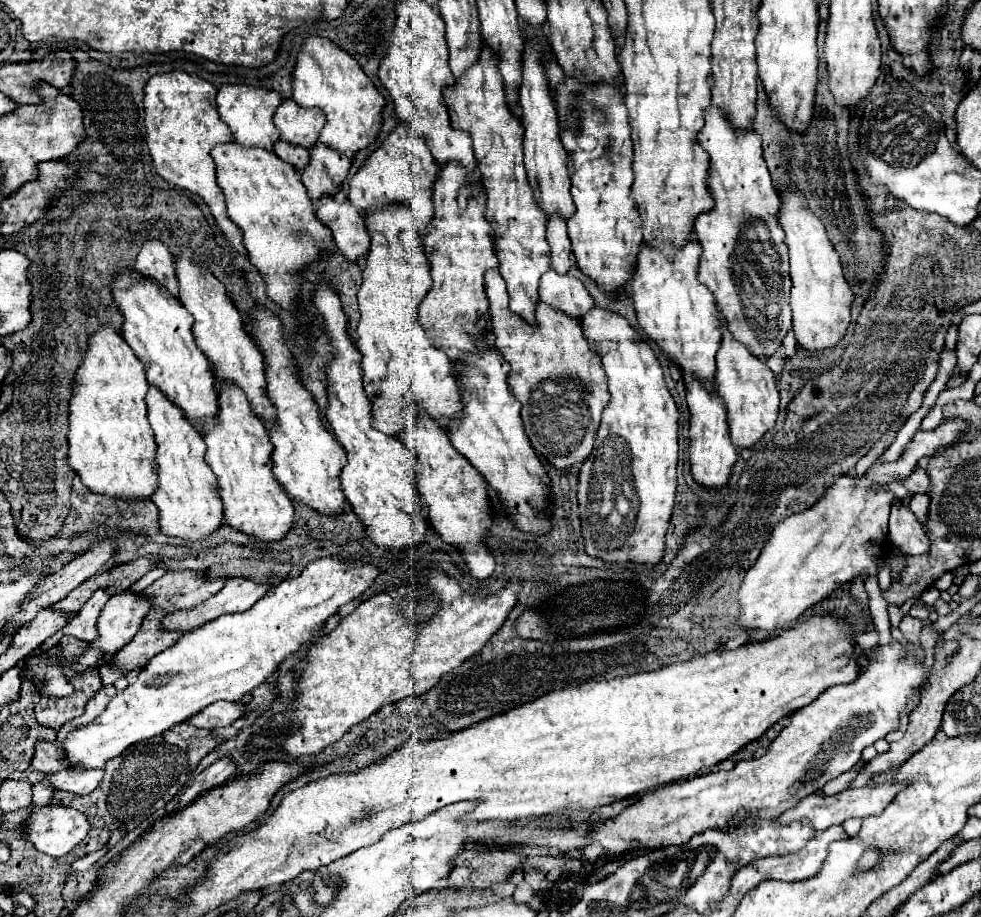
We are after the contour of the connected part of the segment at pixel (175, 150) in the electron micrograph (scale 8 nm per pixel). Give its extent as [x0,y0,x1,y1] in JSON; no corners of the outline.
[144,72,248,256]

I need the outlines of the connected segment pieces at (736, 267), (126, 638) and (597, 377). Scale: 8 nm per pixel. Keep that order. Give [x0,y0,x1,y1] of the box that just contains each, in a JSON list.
[[694,106,792,360],[70,590,150,674],[486,270,610,470]]

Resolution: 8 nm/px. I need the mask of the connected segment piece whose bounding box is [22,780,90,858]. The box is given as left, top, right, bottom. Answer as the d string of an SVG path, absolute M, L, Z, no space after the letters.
M44 780L44 782L32 784L32 808L34 810L28 816L28 820L22 828L22 834L24 834L26 842L30 842L40 852L54 856L54 858L60 858L86 838L90 824L78 810L62 806L62 804L52 804L52 800L54 800L54 786L50 782Z

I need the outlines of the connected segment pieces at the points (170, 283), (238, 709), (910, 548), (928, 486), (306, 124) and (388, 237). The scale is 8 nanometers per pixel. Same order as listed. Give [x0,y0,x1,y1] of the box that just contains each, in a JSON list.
[[134,240,178,298],[186,702,244,728],[888,506,930,554],[904,468,932,494],[274,100,326,150],[356,204,462,436]]

